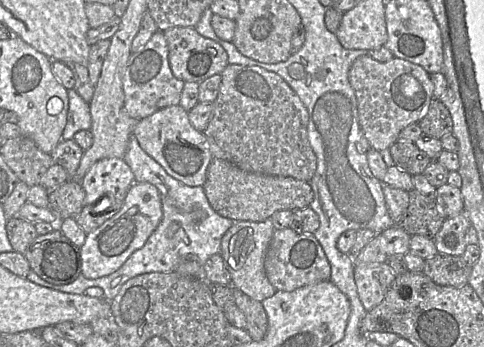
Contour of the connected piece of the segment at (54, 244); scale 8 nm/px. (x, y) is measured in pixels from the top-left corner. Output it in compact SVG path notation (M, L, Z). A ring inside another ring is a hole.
M59 229L38 235L24 253L31 270L53 284L70 284L81 274L80 248Z

